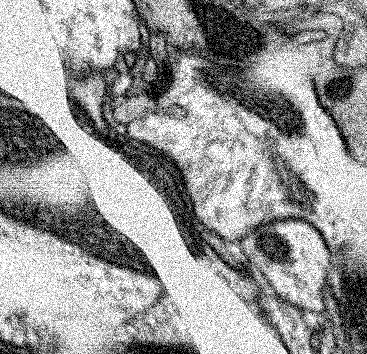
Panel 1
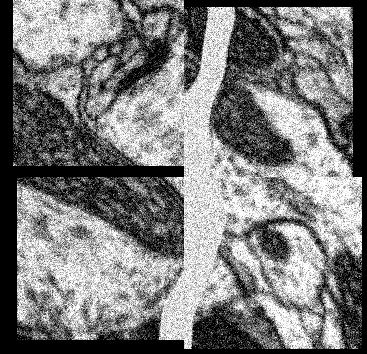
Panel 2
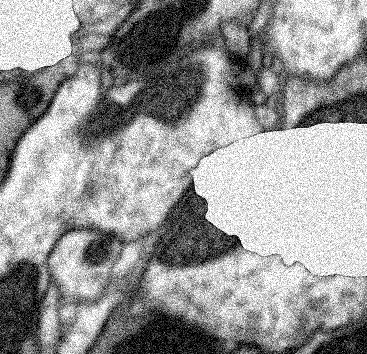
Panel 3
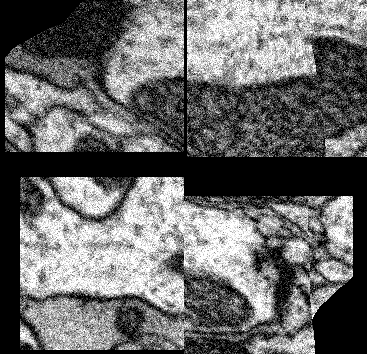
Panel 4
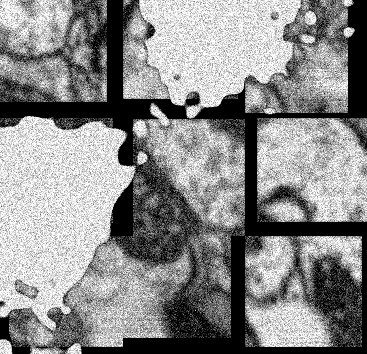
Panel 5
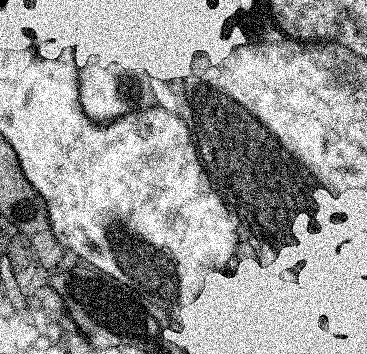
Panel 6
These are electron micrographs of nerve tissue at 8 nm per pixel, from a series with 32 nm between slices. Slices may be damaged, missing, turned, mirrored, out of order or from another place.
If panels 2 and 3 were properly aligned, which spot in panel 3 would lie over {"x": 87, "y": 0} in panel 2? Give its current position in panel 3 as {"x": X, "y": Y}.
{"x": 287, "y": 14}

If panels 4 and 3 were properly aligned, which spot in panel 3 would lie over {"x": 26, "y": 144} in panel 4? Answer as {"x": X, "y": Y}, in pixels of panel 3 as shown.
{"x": 56, "y": 287}

